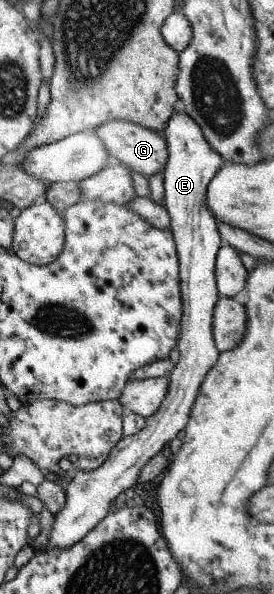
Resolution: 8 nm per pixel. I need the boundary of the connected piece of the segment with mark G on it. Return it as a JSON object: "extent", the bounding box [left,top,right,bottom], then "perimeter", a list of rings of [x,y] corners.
{"extent":[94,119,167,178],"perimeter":[[[110,119],[94,128],[94,134],[104,145],[112,162],[128,166],[132,172],[138,172],[147,178],[162,170],[165,165],[167,157],[165,140],[162,132],[155,128],[150,129],[124,119]]]}

